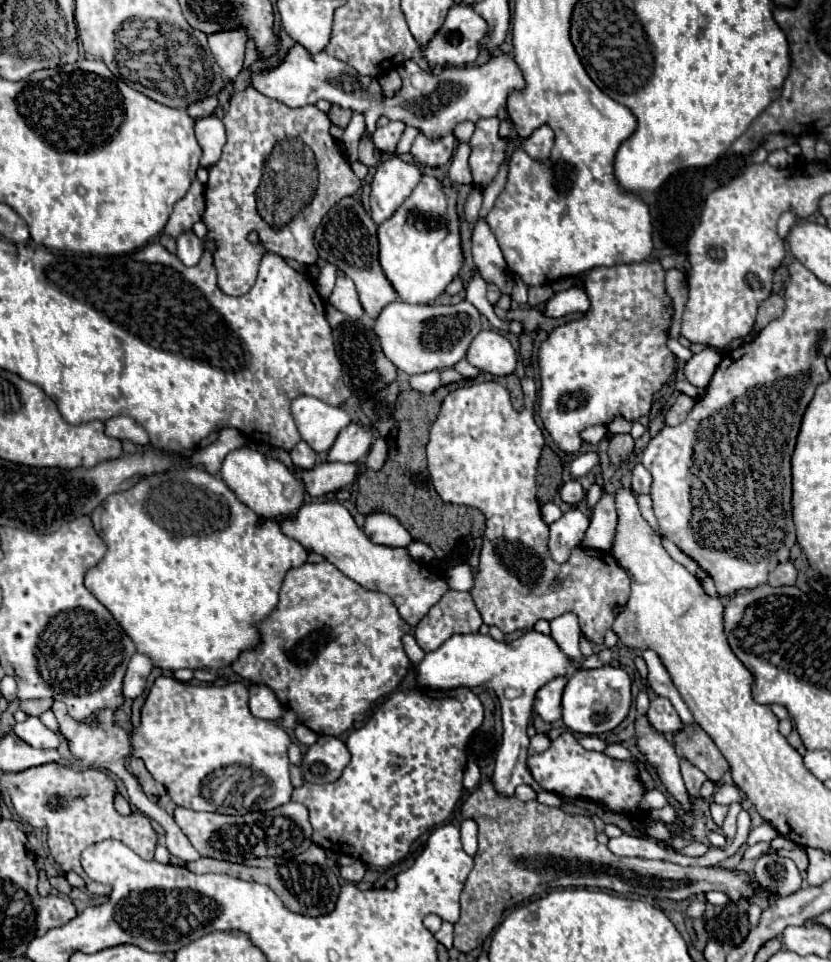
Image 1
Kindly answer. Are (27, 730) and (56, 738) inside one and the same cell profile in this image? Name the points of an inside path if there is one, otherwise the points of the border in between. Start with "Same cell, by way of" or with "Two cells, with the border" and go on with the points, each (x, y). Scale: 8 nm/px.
Same cell, by way of (41, 736)

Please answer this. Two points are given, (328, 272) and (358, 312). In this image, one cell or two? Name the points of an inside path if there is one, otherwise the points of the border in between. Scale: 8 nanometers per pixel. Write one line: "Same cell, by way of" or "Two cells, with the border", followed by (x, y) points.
Two cells, with the border (326, 301), (328, 300), (328, 297), (332, 294), (332, 291), (334, 290), (337, 274), (339, 272)

